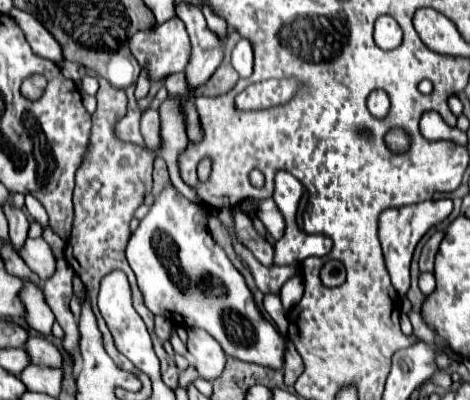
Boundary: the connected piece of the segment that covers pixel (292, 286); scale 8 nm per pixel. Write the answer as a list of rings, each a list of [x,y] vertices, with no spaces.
[[[299,276],[289,278],[289,282],[285,282],[285,286],[281,288],[279,296],[281,296],[281,302],[283,302],[285,312],[291,310],[293,306],[297,306],[297,302],[299,302],[301,296],[303,296],[303,280],[301,280]]]

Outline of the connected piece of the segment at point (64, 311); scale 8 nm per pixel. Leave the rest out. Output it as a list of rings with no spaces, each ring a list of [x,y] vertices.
[[[59,258],[55,274],[43,284],[43,294],[45,294],[45,300],[47,300],[49,308],[53,310],[55,318],[57,318],[59,326],[65,332],[63,350],[71,356],[71,360],[75,364],[77,358],[79,358],[79,352],[77,352],[79,330],[77,330],[77,320],[69,310],[69,300],[73,296],[73,286],[71,286],[73,276],[75,276],[73,268],[65,262],[65,258]]]

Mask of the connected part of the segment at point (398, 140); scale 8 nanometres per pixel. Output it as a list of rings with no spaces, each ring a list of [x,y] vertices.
[[[393,128],[385,134],[385,146],[393,154],[405,154],[411,146],[411,136],[403,128]]]

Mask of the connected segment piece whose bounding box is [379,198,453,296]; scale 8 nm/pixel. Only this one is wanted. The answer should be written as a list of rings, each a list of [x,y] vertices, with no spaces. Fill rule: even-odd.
[[[429,200],[405,208],[389,208],[379,216],[379,242],[385,252],[385,268],[389,270],[389,278],[393,282],[393,288],[399,292],[399,296],[405,296],[409,290],[409,262],[413,256],[413,250],[417,242],[423,238],[423,234],[443,222],[453,210],[451,200]]]

